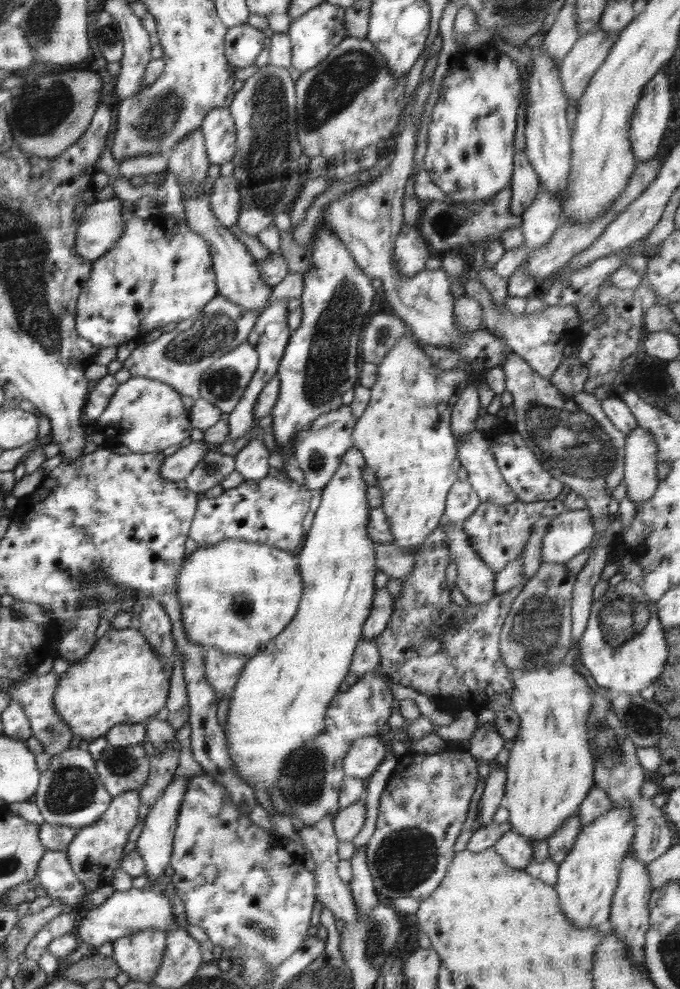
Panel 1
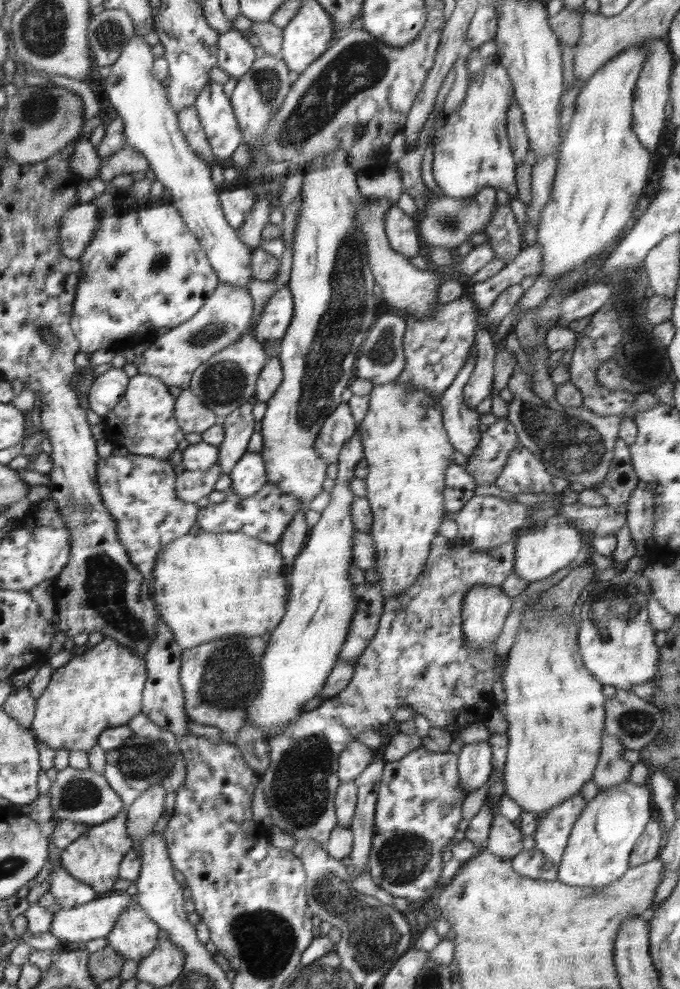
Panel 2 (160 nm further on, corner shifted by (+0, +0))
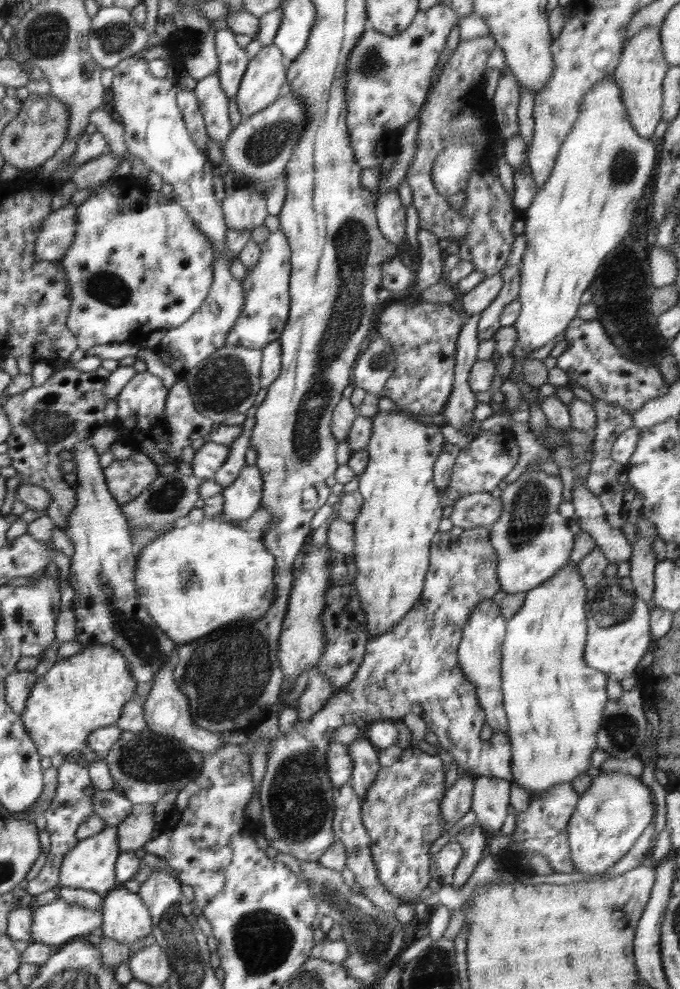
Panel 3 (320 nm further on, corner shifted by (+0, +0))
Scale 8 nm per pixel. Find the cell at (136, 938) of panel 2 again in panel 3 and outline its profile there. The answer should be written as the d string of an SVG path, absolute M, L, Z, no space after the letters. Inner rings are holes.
M119 886L103 897L103 936L122 944L133 944L154 928L152 914L139 894Z

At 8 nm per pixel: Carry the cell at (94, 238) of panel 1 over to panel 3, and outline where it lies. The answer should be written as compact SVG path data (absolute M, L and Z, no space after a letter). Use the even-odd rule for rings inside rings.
M71 204L49 214L34 244L36 259L60 262L64 258L76 236L76 216L78 208Z

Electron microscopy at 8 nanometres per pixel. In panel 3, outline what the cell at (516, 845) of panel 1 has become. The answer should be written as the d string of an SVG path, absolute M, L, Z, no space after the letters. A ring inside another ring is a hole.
M495 776L474 779L471 810L488 838L502 836L501 829L507 816L511 783Z

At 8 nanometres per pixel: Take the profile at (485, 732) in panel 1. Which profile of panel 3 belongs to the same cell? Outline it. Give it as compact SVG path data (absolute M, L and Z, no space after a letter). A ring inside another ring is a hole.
M464 773L442 797L441 818L446 821L446 831L455 828L458 820L471 810L473 784L476 777L476 775Z

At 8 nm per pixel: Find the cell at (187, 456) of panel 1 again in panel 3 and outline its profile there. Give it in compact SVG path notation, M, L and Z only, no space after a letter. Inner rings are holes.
M214 441L204 443L192 460L191 468L195 477L212 479L214 473L227 461L229 447Z

